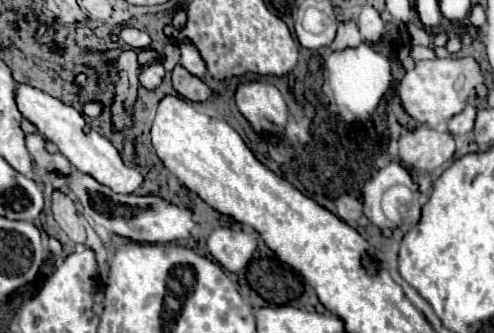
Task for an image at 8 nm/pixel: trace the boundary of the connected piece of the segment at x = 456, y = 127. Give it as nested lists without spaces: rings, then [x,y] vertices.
[[[467,105],[467,109],[463,109],[463,113],[455,115],[449,119],[449,133],[455,135],[465,135],[473,131],[473,123],[475,123],[475,107]]]

